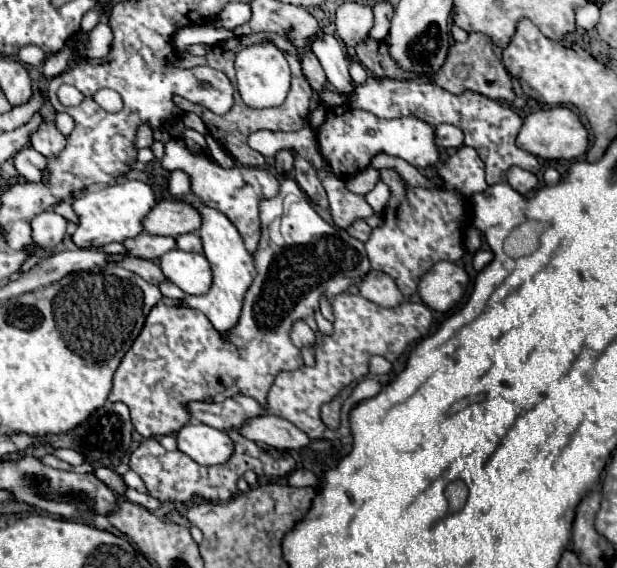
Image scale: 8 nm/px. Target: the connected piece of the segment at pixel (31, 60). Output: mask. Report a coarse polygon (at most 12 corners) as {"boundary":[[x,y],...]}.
{"boundary":[[37,45],[19,51],[19,59],[29,65],[39,65],[45,53]]}

